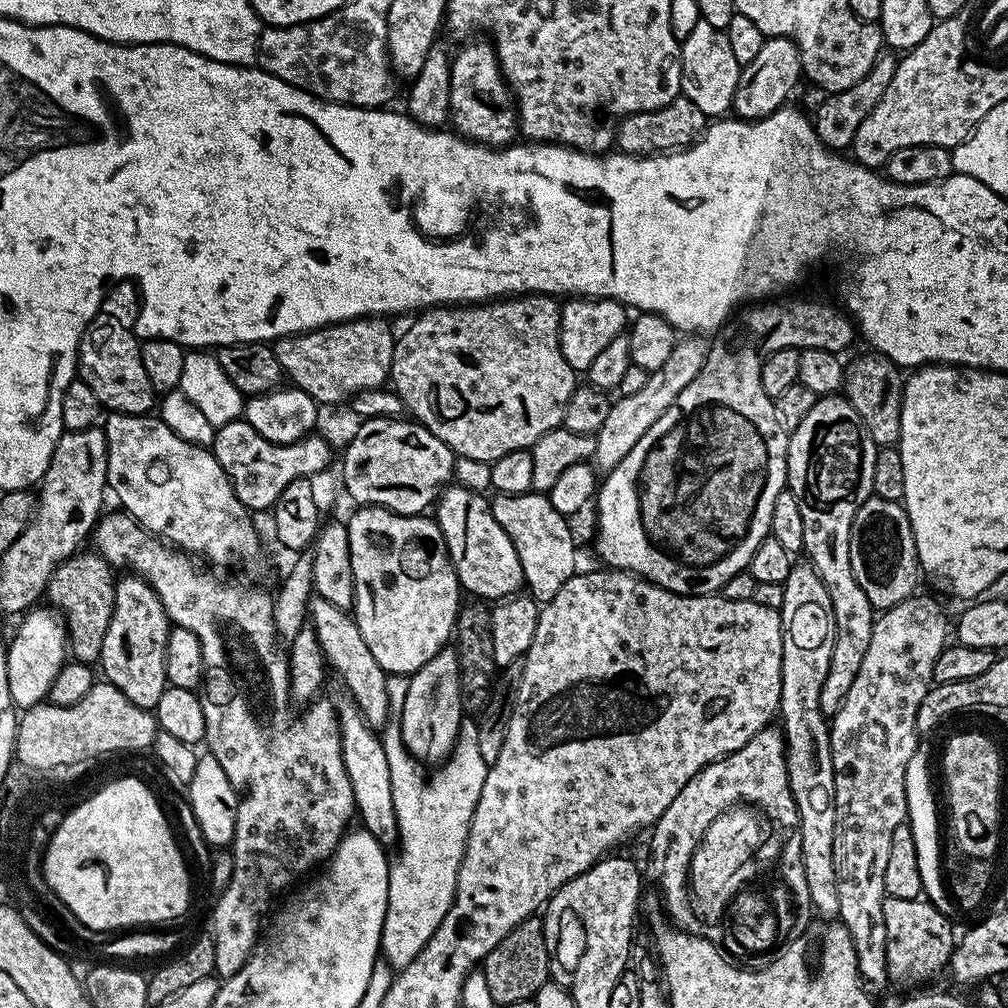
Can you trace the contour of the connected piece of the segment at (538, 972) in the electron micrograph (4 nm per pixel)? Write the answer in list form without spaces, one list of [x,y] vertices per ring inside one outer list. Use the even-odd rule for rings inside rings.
[[[536,914],[527,916],[482,961],[486,990],[490,990],[490,998],[494,998],[498,1006],[507,1006],[510,1002],[522,1002],[536,997],[538,990],[542,990],[542,986],[550,980],[548,958],[543,919]]]

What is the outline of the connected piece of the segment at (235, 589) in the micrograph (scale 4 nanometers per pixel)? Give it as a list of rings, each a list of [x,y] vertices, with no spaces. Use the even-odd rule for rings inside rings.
[[[115,510],[109,514],[101,515],[96,521],[94,529],[95,551],[104,557],[104,561],[112,565],[116,570],[127,570],[129,573],[135,574],[141,580],[147,580],[149,586],[154,590],[154,594],[158,594],[158,598],[162,602],[162,606],[166,610],[169,621],[177,628],[185,628],[194,634],[194,638],[198,638],[200,649],[202,650],[202,662],[204,663],[204,674],[202,677],[202,714],[206,714],[206,734],[204,740],[208,744],[207,751],[214,757],[218,758],[218,762],[222,762],[222,770],[226,770],[226,778],[230,778],[232,788],[240,795],[240,805],[236,808],[236,839],[230,845],[230,851],[233,854],[234,874],[230,878],[229,886],[216,896],[216,909],[212,912],[212,929],[210,935],[214,942],[214,972],[217,977],[227,978],[238,974],[242,970],[244,963],[252,957],[255,952],[257,943],[262,935],[262,924],[260,928],[260,919],[264,916],[264,911],[268,908],[268,903],[279,894],[283,888],[291,889],[296,879],[303,872],[311,870],[315,864],[323,865],[325,861],[331,857],[336,848],[340,845],[340,840],[349,831],[348,823],[354,820],[356,816],[356,803],[354,802],[354,790],[350,786],[350,778],[346,774],[346,762],[342,758],[342,738],[340,737],[340,717],[336,714],[333,701],[317,699],[315,702],[307,705],[303,709],[304,712],[300,716],[300,720],[296,720],[291,724],[290,721],[284,720],[284,711],[290,708],[290,697],[288,695],[288,657],[282,650],[281,645],[277,641],[275,630],[273,601],[274,596],[270,591],[263,592],[260,588],[247,588],[244,584],[231,584],[228,580],[219,580],[212,572],[192,572],[193,557],[183,550],[177,550],[173,545],[163,541],[159,536],[154,536],[147,532],[143,526],[128,515],[123,510]]]

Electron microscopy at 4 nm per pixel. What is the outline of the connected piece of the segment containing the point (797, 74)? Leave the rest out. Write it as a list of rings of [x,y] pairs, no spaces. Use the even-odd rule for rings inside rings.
[[[774,36],[765,39],[762,50],[754,57],[754,62],[743,65],[738,78],[738,86],[734,90],[731,111],[741,120],[761,120],[777,112],[789,103],[788,95],[802,80],[800,67],[800,51],[792,40],[785,36]]]

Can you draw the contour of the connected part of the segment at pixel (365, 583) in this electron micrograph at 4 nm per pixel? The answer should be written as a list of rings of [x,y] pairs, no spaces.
[[[360,506],[355,509],[357,512],[352,517],[347,517],[346,523],[350,534],[350,562],[354,566],[354,602],[350,609],[351,615],[356,621],[358,630],[362,630],[362,639],[366,646],[370,646],[370,654],[374,654],[374,659],[378,661],[378,666],[389,674],[411,674],[417,672],[434,654],[438,654],[440,648],[449,643],[456,626],[456,616],[462,607],[462,589],[460,579],[456,576],[456,571],[452,565],[452,559],[448,556],[446,542],[442,538],[442,530],[436,524],[435,519],[427,515],[403,516],[397,512],[390,511],[389,508],[373,508],[371,506]]]

